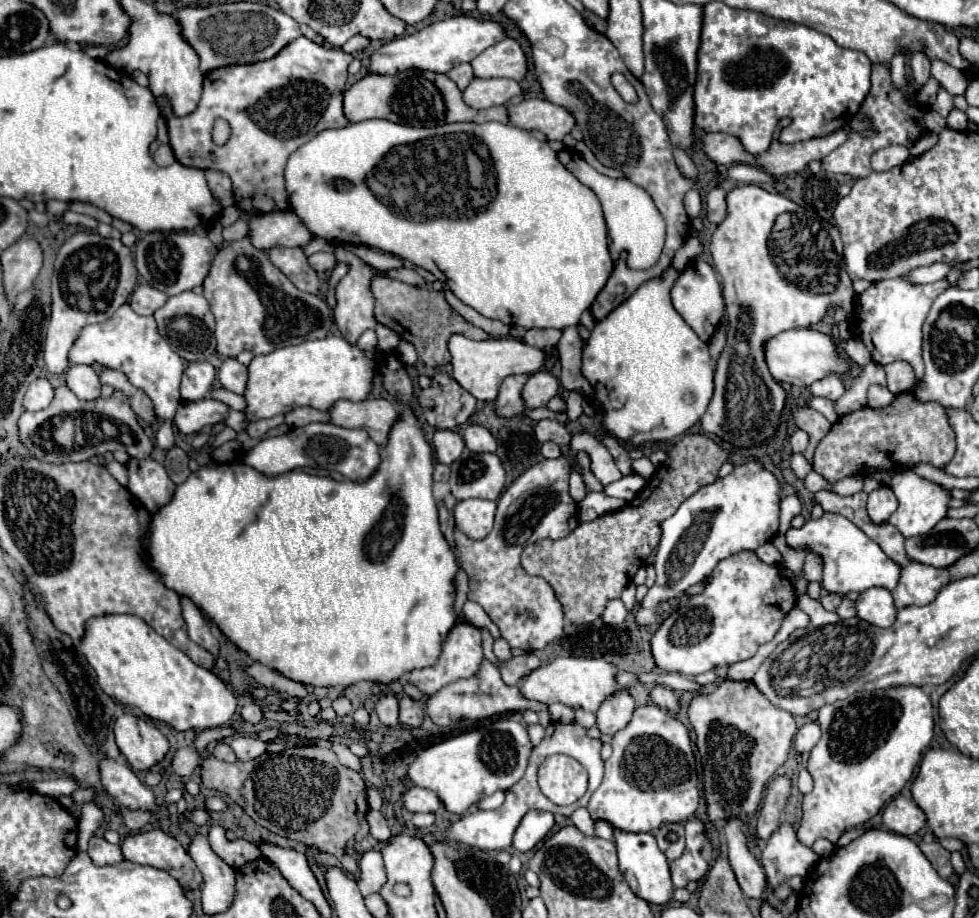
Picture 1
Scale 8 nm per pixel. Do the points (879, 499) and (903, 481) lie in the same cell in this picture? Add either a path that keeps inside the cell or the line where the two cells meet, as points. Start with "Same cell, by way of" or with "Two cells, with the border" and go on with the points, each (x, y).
Two cells, with the border (887, 523), (887, 521), (890, 519), (890, 516), (894, 512), (896, 512), (899, 506), (898, 499), (896, 498), (894, 491), (889, 487), (889, 485)

